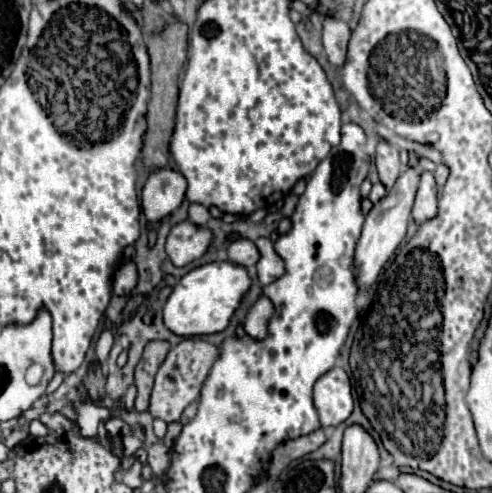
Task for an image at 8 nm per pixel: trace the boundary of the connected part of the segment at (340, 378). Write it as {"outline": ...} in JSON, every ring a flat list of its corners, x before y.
{"outline":[[332,368,320,376,314,384,316,410,320,416,320,426,338,426,352,414,352,388,346,372,342,368]]}

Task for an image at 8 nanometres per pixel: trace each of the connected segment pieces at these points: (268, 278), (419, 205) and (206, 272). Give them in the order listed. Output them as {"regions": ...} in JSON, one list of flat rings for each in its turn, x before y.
{"regions":[[[258,238,256,240,256,246,262,254,260,262,258,262,258,280,262,286,266,284,272,284,276,278,282,278,284,276,284,262,282,258,274,252,274,246,272,246,272,240,270,238]],[[422,172,420,188,418,188,414,210,412,210,414,222,420,226,426,220,436,218,436,214,438,214,438,186,436,186,432,172]],[[226,260,226,262,210,262,204,266,198,266,194,270,190,270,172,290,168,302,164,304,164,324,178,336,206,336,206,334,216,334,228,328,232,314,236,312,236,308,240,306,244,294,250,290,252,286,252,278,248,274,248,270,244,266,236,266,234,262]]]}

